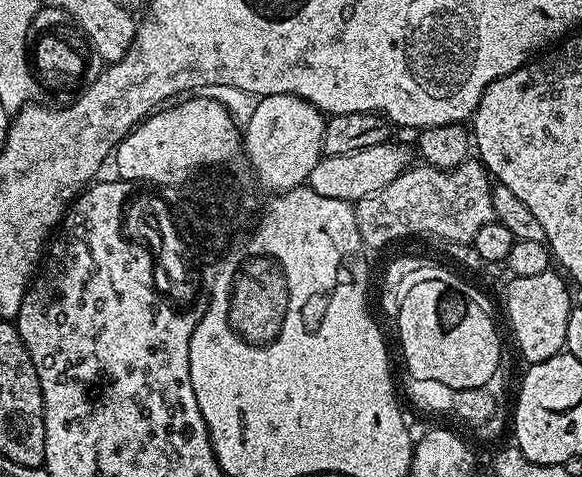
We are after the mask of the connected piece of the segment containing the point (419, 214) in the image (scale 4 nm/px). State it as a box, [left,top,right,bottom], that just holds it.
[354,160,496,247]

